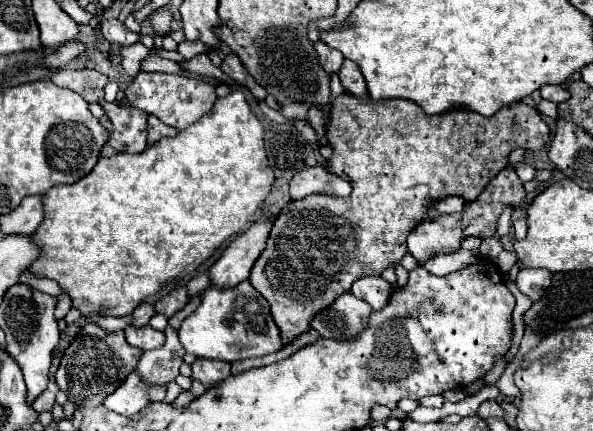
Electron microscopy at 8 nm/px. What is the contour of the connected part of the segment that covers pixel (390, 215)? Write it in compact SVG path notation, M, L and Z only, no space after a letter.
M341 95L333 101L333 107L331 107L331 115L329 115L329 123L327 123L327 141L329 145L333 147L333 155L331 159L327 161L325 169L327 173L335 173L337 177L347 177L347 181L351 183L351 195L345 199L345 197L327 197L327 195L311 195L311 197L303 197L299 201L291 201L285 209L281 209L279 217L275 219L273 223L273 231L269 235L269 241L267 241L267 249L261 253L261 257L257 259L257 267L261 267L259 271L265 273L267 277L267 283L271 287L271 293L261 293L269 305L271 305L271 313L273 313L273 319L275 323L279 325L279 331L281 331L281 337L283 337L283 345L291 343L293 339L297 339L299 335L303 335L305 331L311 329L311 317L315 317L315 313L319 313L321 309L325 309L327 305L331 305L339 295L347 293L351 289L351 283L365 277L365 275L381 275L389 265L395 265L397 261L403 259L403 255L407 253L407 235L419 225L425 221L427 217L427 211L431 207L431 203L443 199L443 197L449 197L449 195L457 195L457 197L463 197L465 201L475 201L479 197L479 193L485 189L485 185L501 171L507 167L507 161L509 161L509 153L515 149L515 147L523 147L527 151L539 151L549 139L549 127L545 125L545 121L541 119L541 115L537 113L535 107L527 105L527 103L513 103L513 105L507 105L503 109L499 109L491 119L485 119L477 113L471 113L471 111L465 111L465 109L453 109L453 111L447 111L447 113L441 113L441 115L427 115L423 113L423 109L419 105L415 105L413 101L359 101L351 95Z

